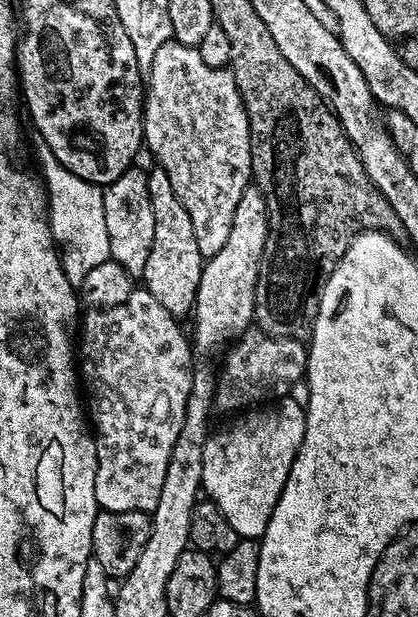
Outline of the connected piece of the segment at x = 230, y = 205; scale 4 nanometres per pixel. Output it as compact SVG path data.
M169 39L153 56L150 71L145 76L145 99L143 102L143 139L146 151L151 151L155 155L154 163L169 174L169 183L173 185L173 190L177 193L177 198L181 201L181 206L189 214L189 219L193 221L193 234L197 238L197 247L201 249L201 254L206 258L221 251L221 246L225 246L229 239L229 226L233 226L233 214L237 210L237 202L241 202L241 194L252 183L251 156L250 156L250 122L247 111L243 105L243 99L239 93L237 82L233 78L230 67L214 68L207 66L198 47L182 44L175 39Z

